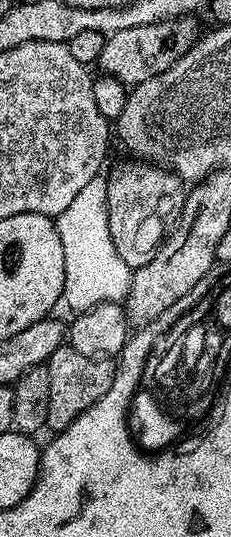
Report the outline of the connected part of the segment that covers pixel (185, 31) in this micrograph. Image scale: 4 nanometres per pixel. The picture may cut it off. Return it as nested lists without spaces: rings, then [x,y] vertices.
[[[192,18],[163,20],[162,22],[154,22],[150,26],[130,26],[130,30],[118,30],[111,33],[107,37],[98,61],[99,71],[103,75],[118,78],[118,82],[122,82],[125,86],[135,86],[162,74],[162,70],[170,70],[170,66],[174,66],[174,62],[178,62],[178,58],[182,58],[182,54],[186,54],[196,43],[198,39],[196,22]]]

